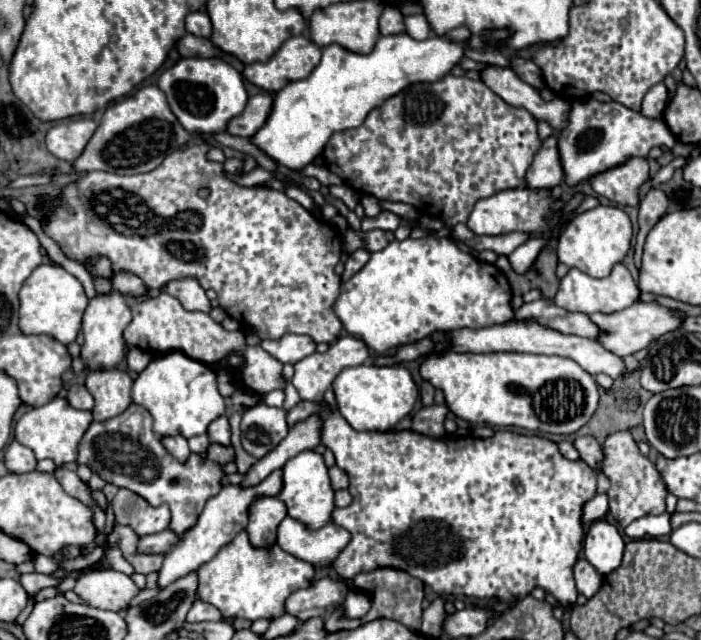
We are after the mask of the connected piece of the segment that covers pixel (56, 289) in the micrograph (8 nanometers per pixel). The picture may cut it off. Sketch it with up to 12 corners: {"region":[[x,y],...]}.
{"region":[[38,265],[20,289],[18,327],[68,345],[88,297],[62,267]]}

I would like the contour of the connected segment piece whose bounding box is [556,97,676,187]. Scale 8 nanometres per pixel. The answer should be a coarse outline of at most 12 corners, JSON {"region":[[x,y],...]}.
{"region":[[574,101],[556,133],[568,187],[672,149],[666,123],[620,103]]}

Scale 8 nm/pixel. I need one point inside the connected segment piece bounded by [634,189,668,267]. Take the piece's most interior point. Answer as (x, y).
(653, 206)

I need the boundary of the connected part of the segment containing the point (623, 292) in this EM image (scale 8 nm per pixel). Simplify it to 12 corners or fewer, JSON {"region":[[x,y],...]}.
{"region":[[622,263],[604,279],[570,269],[550,301],[568,311],[618,313],[638,291]]}

